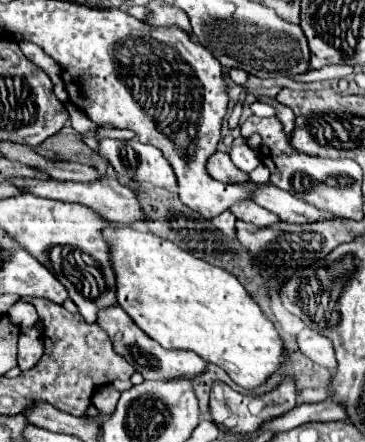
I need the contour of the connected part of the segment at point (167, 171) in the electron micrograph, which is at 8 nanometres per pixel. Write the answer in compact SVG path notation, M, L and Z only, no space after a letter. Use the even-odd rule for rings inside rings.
M99 140L95 152L109 162L119 176L135 182L149 182L159 188L175 188L175 172L161 150L139 140Z

